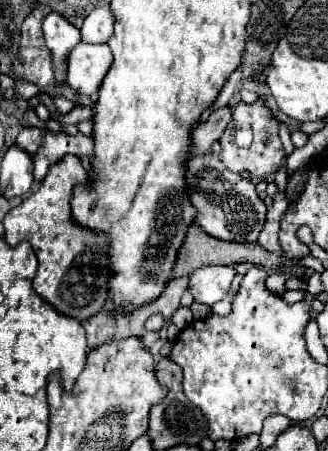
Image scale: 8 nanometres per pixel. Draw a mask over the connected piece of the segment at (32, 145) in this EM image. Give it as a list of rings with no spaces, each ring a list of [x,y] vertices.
[[[28,127],[28,129],[22,129],[18,139],[16,139],[16,145],[20,145],[20,149],[24,149],[26,153],[36,153],[36,149],[40,147],[40,141],[42,141],[42,129],[36,129],[36,127]]]

